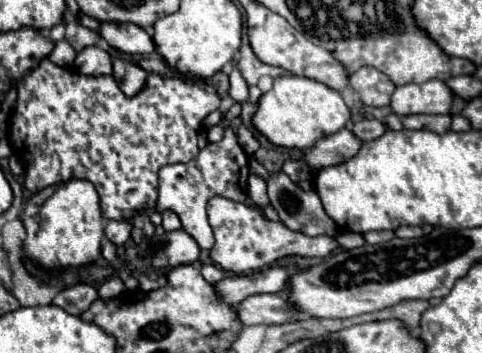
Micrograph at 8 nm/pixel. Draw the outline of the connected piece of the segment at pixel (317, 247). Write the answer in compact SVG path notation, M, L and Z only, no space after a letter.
M213 196L207 204L209 224L215 234L215 246L209 258L229 274L245 274L275 264L285 256L327 256L337 248L331 236L301 236L301 232L289 232L281 222L271 222L257 206L247 206L223 196Z

